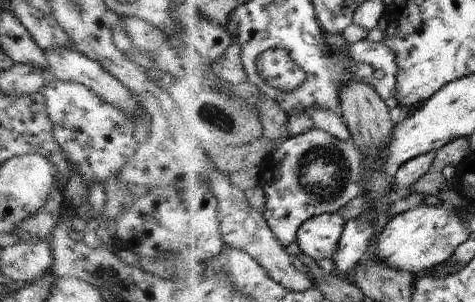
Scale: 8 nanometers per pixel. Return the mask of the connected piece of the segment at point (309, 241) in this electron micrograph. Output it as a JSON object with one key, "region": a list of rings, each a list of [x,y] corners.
{"region":[[[325,213],[310,218],[298,232],[301,250],[316,261],[323,258],[334,260],[347,223],[338,213]]]}

